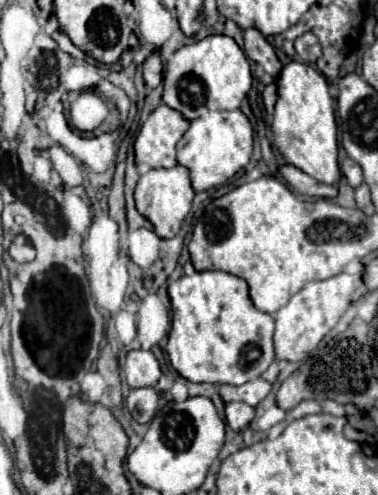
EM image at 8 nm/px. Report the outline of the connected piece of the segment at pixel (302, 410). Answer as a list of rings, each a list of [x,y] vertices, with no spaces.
[[[302,401],[298,403],[298,407],[294,407],[290,411],[290,415],[294,419],[300,419],[300,417],[306,417],[306,415],[312,415],[312,413],[322,413],[322,407],[318,401]]]

